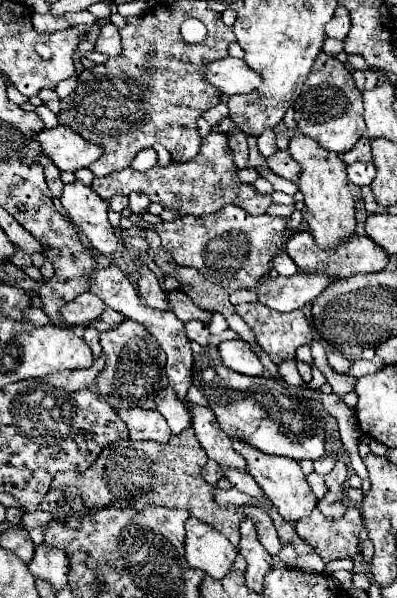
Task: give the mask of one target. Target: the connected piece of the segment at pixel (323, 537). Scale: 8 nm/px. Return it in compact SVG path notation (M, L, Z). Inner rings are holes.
M350 507L338 521L328 521L318 509L310 517L294 523L294 529L308 545L312 545L324 561L340 557L356 557L360 553L358 533L362 531L362 513Z

